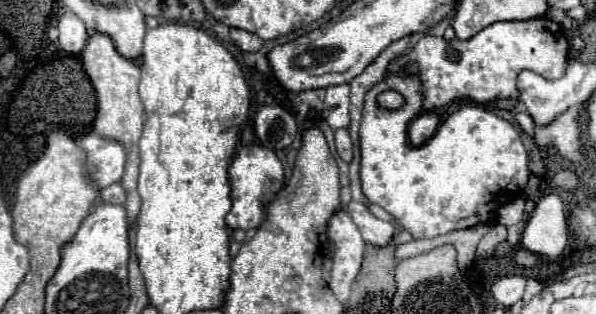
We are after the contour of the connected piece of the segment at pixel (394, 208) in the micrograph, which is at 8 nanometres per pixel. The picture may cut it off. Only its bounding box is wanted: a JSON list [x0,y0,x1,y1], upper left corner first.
[359,61,529,239]

